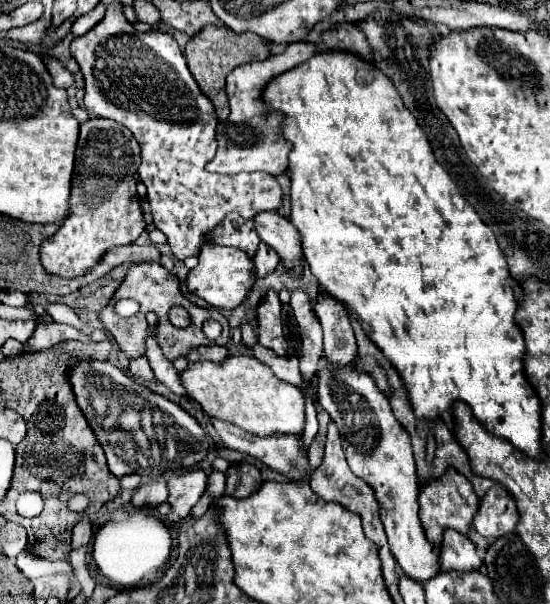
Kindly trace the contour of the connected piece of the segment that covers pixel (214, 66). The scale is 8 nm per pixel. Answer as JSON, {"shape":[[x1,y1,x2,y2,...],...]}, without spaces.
{"shape":[[205,25,197,35,193,35,185,47,185,59,187,67,201,87,201,93,211,99,215,113,219,121,225,121,229,115,227,105,227,93,225,93,225,77,227,69,233,71,237,65,249,63,249,61,263,61,269,57,267,41,263,41,259,35,253,33,235,33,229,27,217,27,217,25]]}

